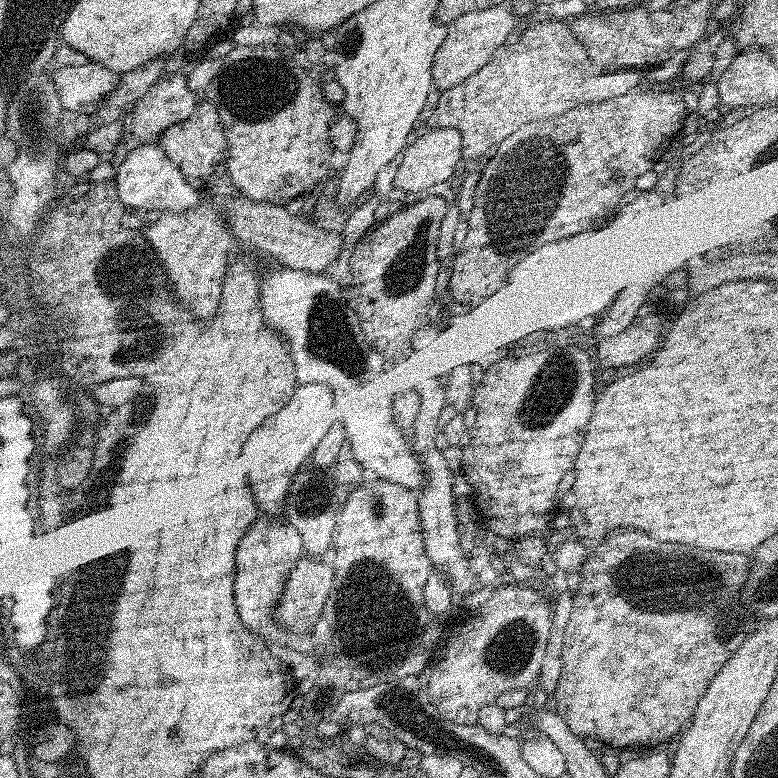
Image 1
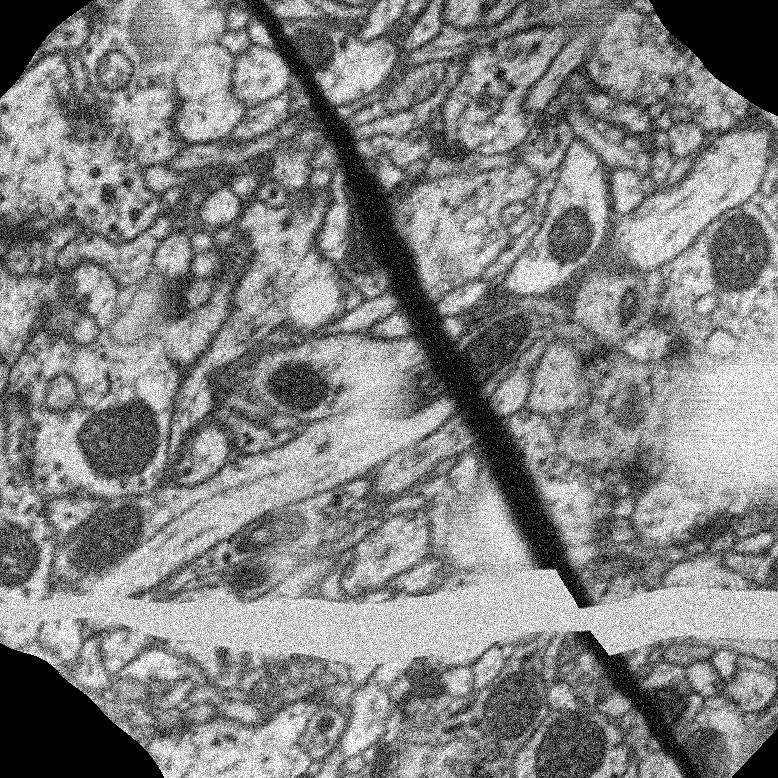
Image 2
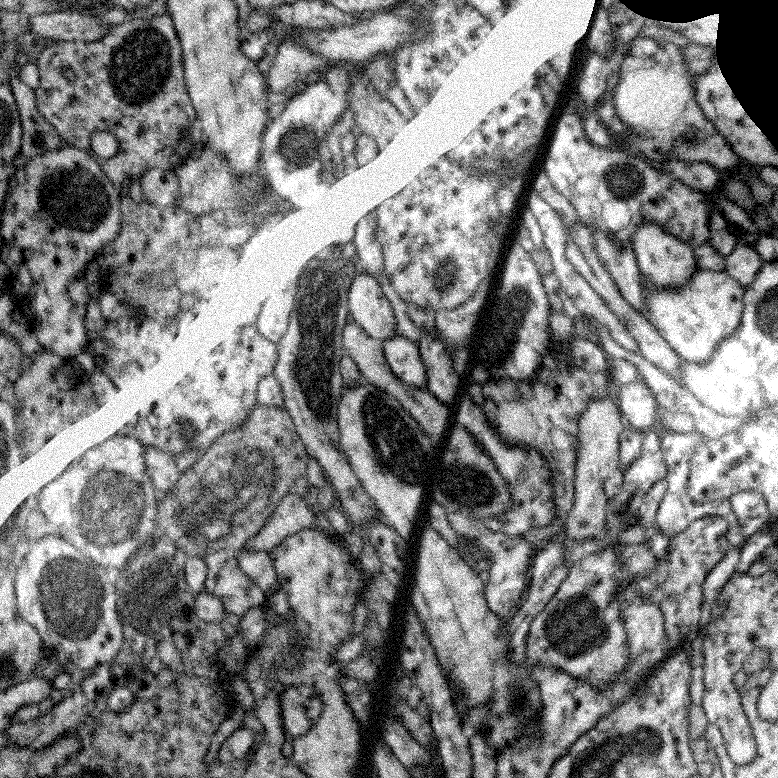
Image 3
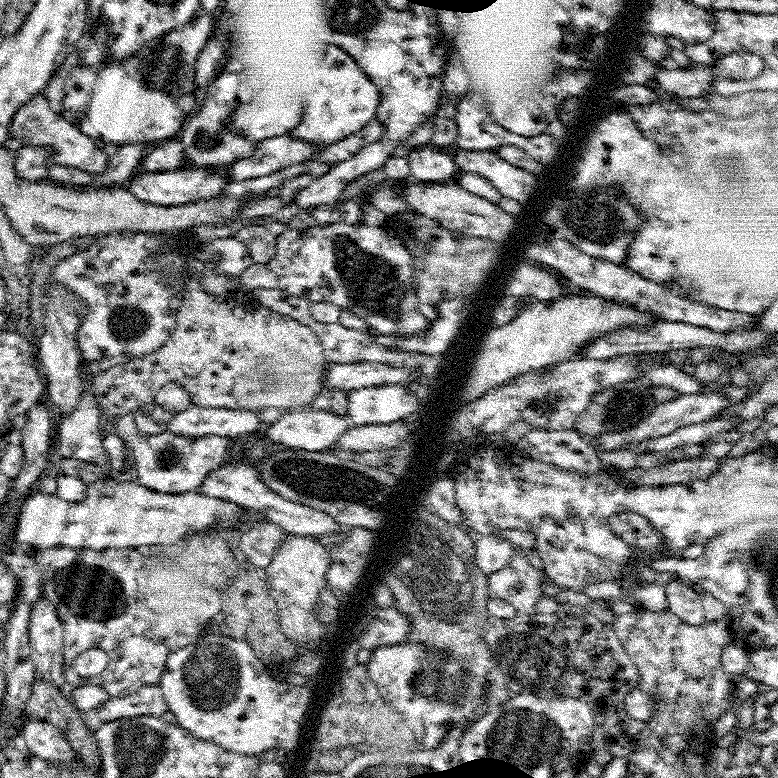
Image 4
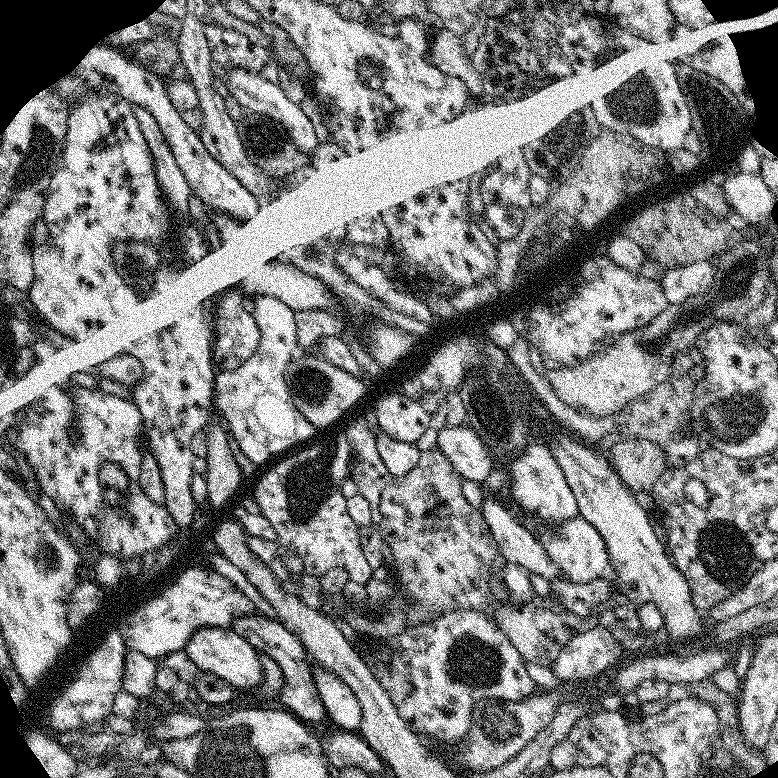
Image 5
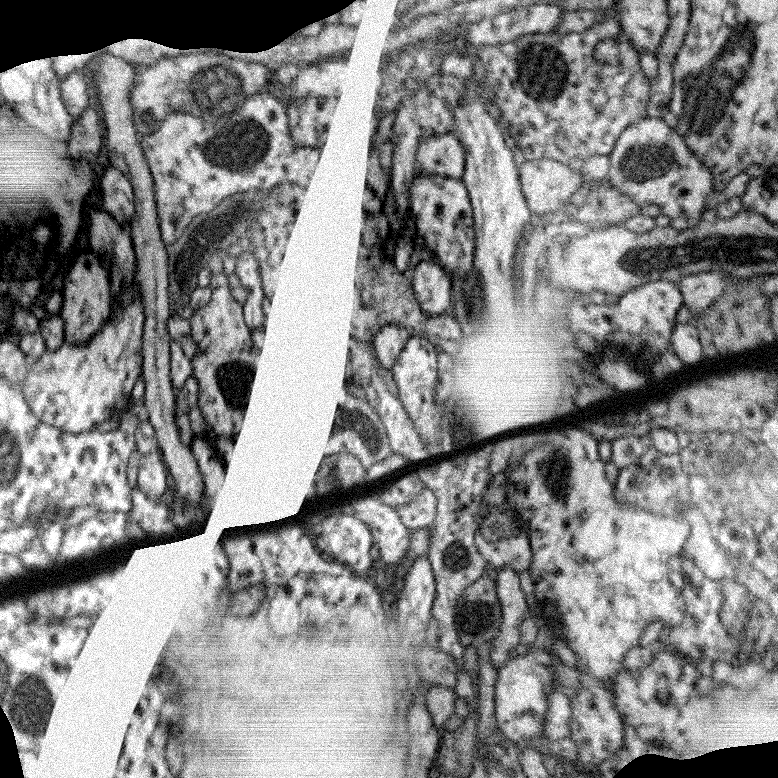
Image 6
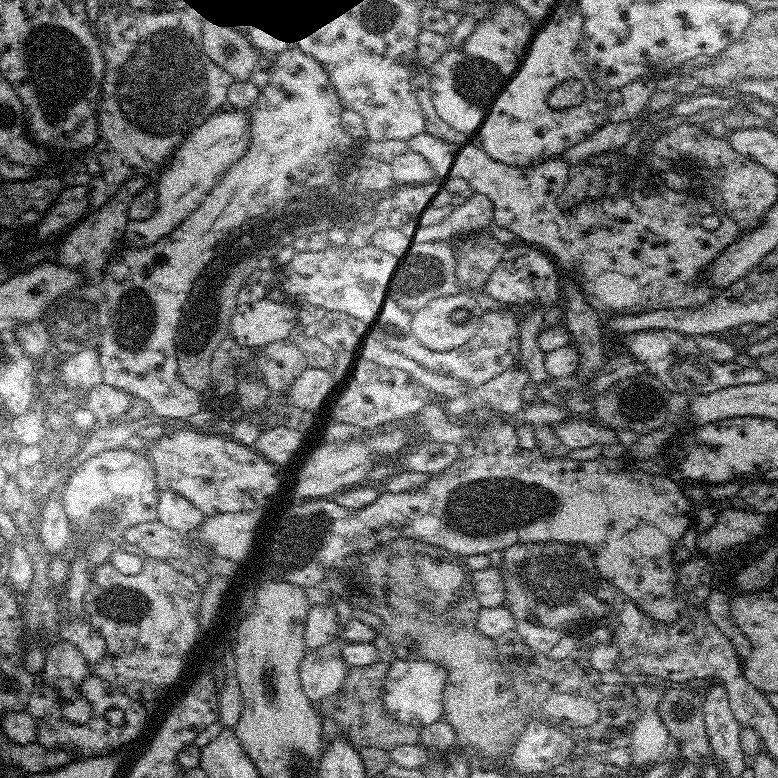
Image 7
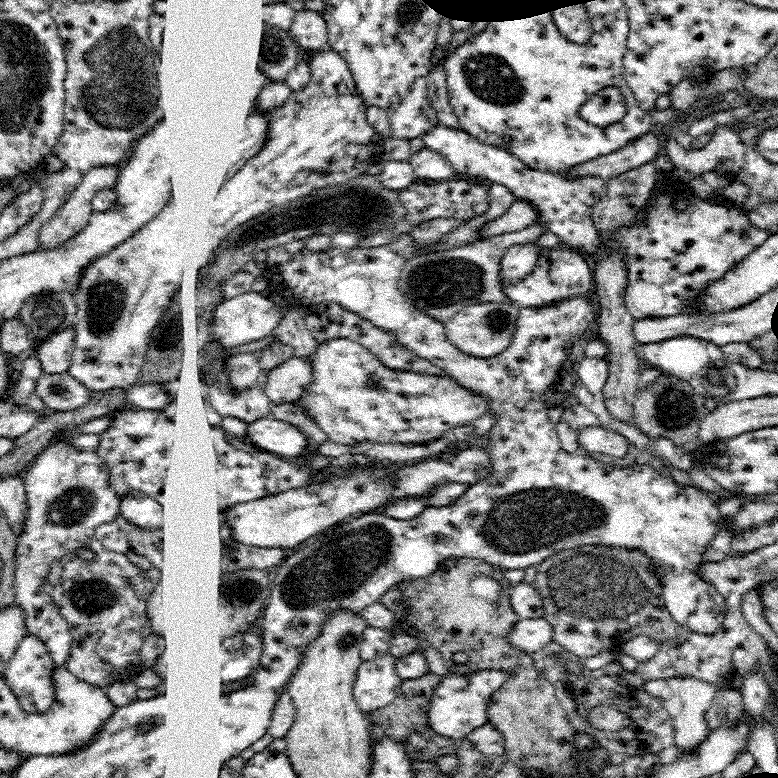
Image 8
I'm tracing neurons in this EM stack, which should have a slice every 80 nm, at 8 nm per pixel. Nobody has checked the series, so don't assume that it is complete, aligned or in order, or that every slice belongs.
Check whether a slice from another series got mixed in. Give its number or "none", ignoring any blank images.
1

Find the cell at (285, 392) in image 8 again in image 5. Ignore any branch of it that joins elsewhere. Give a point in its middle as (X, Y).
(401, 459)

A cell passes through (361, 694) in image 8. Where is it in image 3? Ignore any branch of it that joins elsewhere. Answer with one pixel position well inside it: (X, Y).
(57, 211)

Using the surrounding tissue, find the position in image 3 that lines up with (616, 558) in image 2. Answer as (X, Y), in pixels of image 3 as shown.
(72, 370)

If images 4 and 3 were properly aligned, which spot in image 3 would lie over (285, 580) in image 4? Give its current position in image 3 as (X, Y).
(186, 269)

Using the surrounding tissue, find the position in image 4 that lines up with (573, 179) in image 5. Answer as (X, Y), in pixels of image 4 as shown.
(488, 645)

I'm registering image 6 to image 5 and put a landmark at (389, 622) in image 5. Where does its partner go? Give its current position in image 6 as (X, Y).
(204, 224)

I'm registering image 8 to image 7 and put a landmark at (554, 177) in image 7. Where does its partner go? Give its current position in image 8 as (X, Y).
(590, 183)

